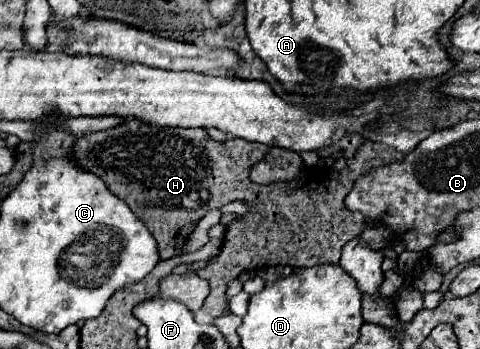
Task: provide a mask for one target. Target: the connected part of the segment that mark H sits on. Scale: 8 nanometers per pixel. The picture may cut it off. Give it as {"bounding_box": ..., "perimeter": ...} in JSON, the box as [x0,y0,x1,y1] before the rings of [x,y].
{"bounding_box":[74,120,404,316],"perimeter":[[[128,120],[112,130],[104,132],[92,132],[76,140],[74,144],[74,156],[76,162],[88,172],[94,172],[100,176],[112,194],[116,194],[120,200],[124,200],[130,210],[146,224],[150,234],[156,238],[160,260],[168,260],[172,256],[182,256],[186,252],[188,238],[192,236],[196,224],[204,218],[204,214],[212,208],[220,208],[228,202],[242,200],[250,206],[250,212],[242,214],[242,218],[228,224],[228,232],[224,234],[224,242],[220,252],[208,260],[206,268],[198,270],[200,278],[206,278],[210,282],[210,294],[202,306],[202,310],[210,316],[222,316],[228,306],[228,298],[224,296],[226,286],[230,280],[238,278],[242,272],[252,272],[266,266],[312,266],[312,264],[338,264],[340,260],[340,248],[350,240],[364,232],[364,216],[360,212],[352,212],[346,208],[344,198],[352,190],[358,176],[367,174],[372,168],[402,162],[404,154],[396,152],[394,148],[367,140],[355,153],[348,166],[332,174],[326,168],[320,168],[320,176],[314,174],[310,168],[302,172],[300,178],[284,180],[284,182],[272,182],[272,184],[254,184],[250,180],[250,168],[256,162],[262,162],[264,156],[270,152],[270,148],[262,144],[252,144],[246,140],[240,140],[240,144],[226,144],[212,140],[204,128],[170,128],[170,126],[152,126],[142,120]]]}

